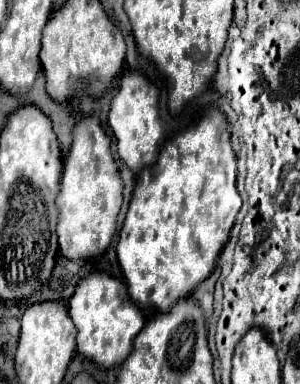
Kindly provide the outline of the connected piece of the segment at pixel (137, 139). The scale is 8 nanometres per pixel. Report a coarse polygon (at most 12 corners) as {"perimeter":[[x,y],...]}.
{"perimeter":[[125,72],[107,120],[131,172],[157,162],[157,88]]}

